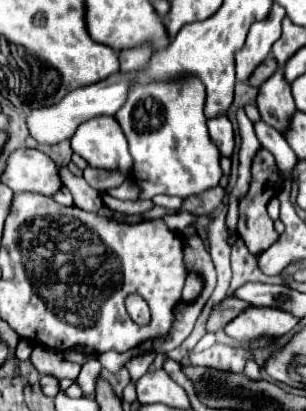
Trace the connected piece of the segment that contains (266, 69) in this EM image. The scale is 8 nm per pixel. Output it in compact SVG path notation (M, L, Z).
M268 55L268 59L266 59L264 63L260 63L260 67L252 73L252 77L248 79L248 83L260 87L260 85L262 85L266 79L270 79L278 69L280 69L280 65L276 63L276 59L274 59L272 55Z

